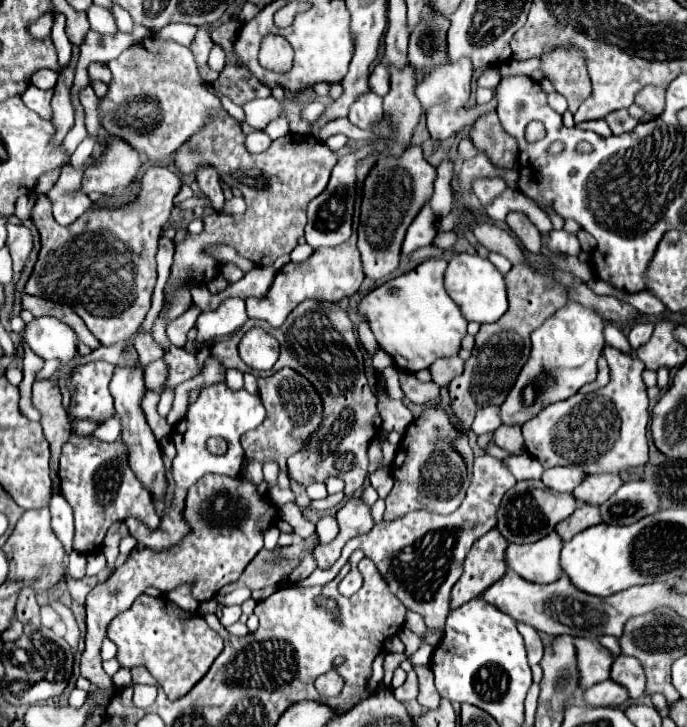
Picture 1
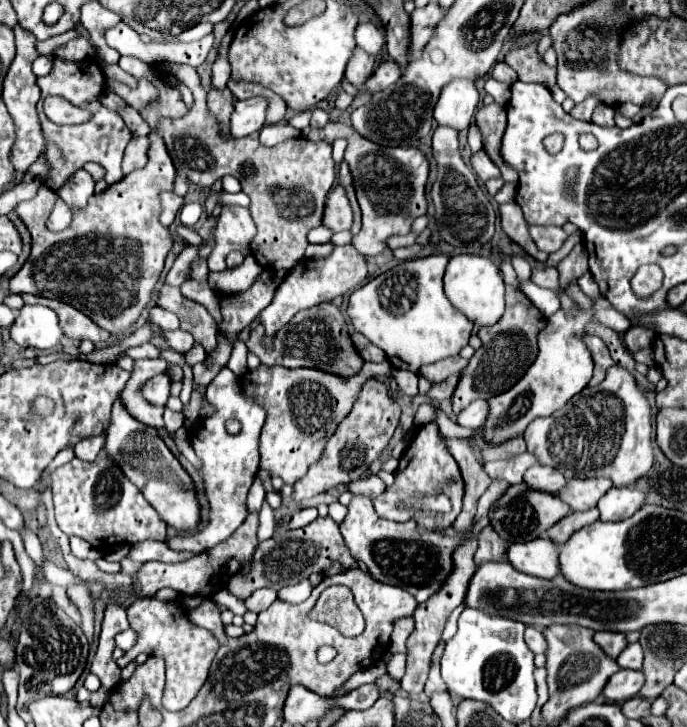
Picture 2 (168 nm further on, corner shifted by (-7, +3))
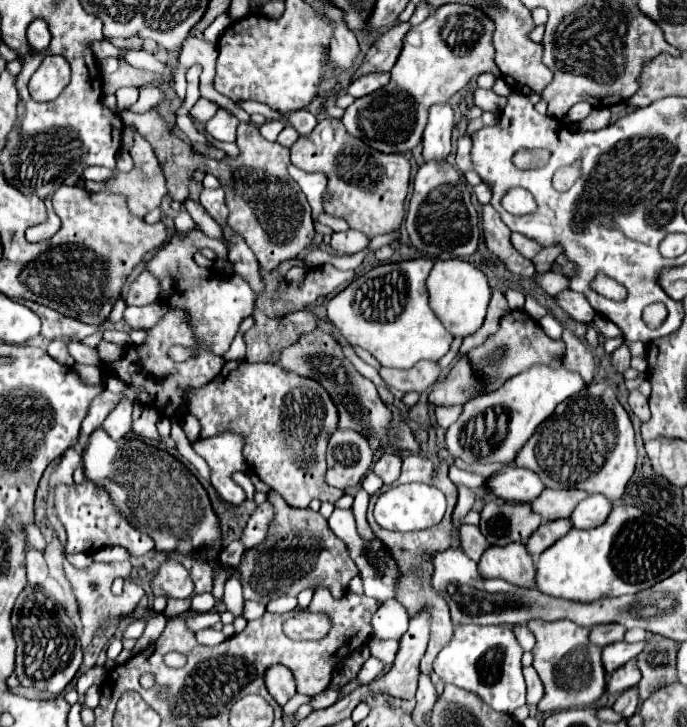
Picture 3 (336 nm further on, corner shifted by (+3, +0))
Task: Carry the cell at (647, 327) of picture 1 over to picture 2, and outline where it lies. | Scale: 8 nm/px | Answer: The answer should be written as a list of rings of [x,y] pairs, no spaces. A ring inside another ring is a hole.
[[[630,327],[624,335],[624,343],[628,347],[630,353],[638,351],[638,349],[644,349],[644,347],[652,347],[652,341],[654,341],[654,333],[646,327]]]

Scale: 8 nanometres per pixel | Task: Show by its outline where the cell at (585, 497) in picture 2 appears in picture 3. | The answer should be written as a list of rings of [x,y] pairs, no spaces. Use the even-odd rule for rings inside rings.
[[[576,488],[570,490],[542,490],[542,496],[538,496],[530,506],[536,514],[540,514],[544,520],[558,520],[568,518],[570,512],[576,508],[580,500],[584,500],[588,494]]]

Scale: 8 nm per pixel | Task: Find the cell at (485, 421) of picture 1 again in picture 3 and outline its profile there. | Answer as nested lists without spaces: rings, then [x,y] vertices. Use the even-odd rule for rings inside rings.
[[[436,406],[436,424],[442,428],[448,428],[460,414],[462,406]]]

